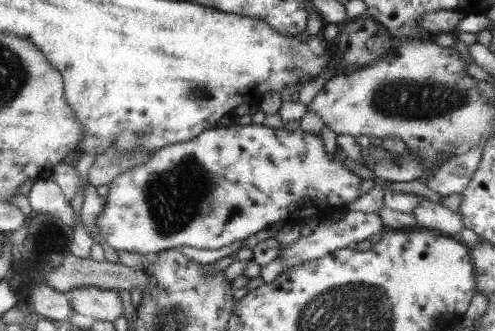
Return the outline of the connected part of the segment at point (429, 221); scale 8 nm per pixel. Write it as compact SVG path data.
M423 199L415 207L413 215L415 215L415 221L419 223L421 229L437 231L437 233L441 233L443 237L449 237L449 239L459 239L461 231L465 229L463 217L459 213L451 213L441 203L433 203L433 201L427 201L427 199Z

